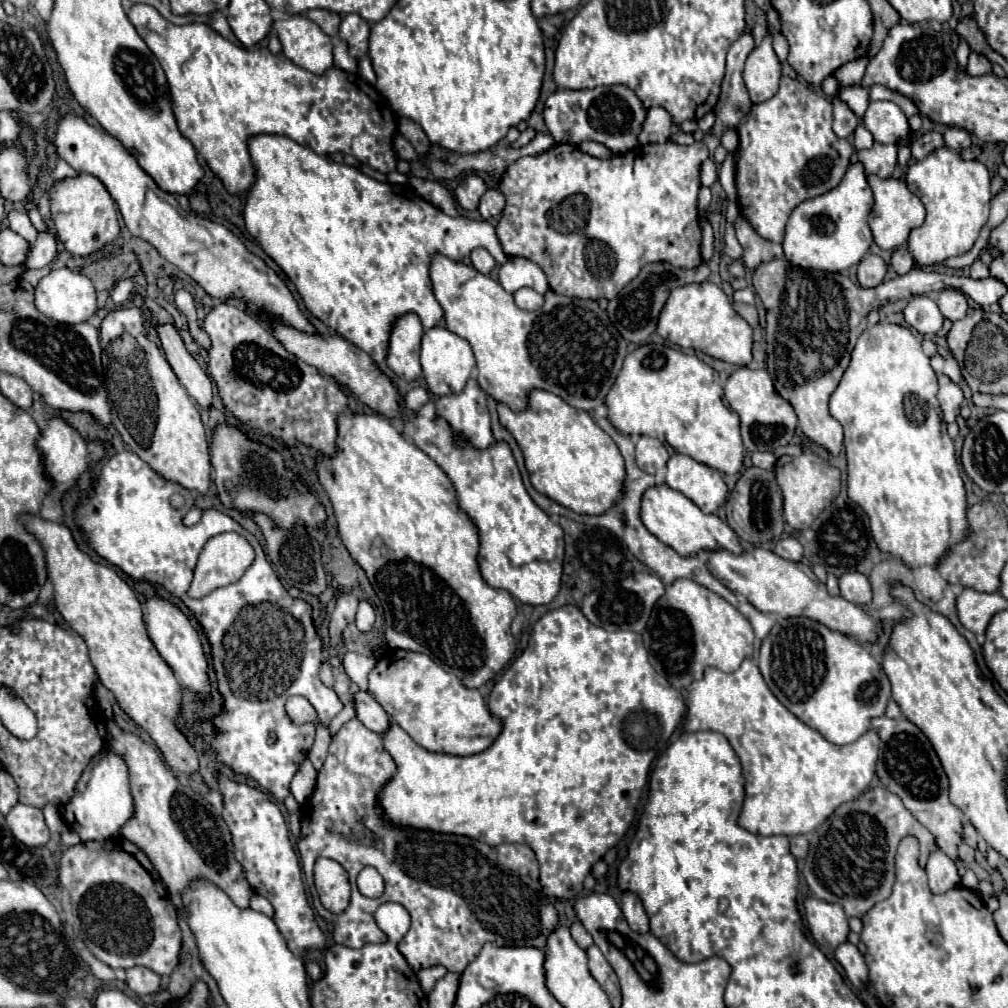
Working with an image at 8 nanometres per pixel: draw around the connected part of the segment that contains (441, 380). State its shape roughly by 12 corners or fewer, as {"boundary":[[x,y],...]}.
{"boundary":[[435,326],[423,334],[429,392],[461,392],[475,368],[467,340]]}

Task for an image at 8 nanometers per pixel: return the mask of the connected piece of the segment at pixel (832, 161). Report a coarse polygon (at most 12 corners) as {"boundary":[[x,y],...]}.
{"boundary":[[783,76],[741,120],[741,216],[781,244],[853,146],[831,102]]}

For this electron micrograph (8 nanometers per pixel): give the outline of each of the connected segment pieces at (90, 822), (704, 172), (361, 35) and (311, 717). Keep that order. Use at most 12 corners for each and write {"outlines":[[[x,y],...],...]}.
{"outlines":[[[111,748],[83,771],[63,820],[105,842],[133,818],[127,766]],[[715,162],[701,164],[701,184],[711,186],[717,180]],[[343,16],[339,38],[353,58],[367,56],[369,22]],[[302,696],[287,699],[285,709],[289,718],[316,722],[317,713]]]}

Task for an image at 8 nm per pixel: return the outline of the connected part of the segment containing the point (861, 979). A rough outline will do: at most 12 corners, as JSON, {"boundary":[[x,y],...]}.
{"boundary":[[849,942],[841,944],[835,958],[857,990],[869,984],[863,954]]}

